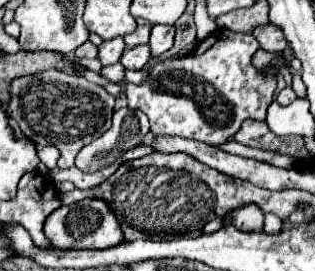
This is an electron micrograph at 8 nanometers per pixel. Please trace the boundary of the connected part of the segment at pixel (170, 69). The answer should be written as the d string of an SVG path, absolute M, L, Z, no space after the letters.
M218 28L192 54L174 62L152 64L152 74L142 86L126 82L128 108L144 112L156 136L194 138L212 146L222 144L240 128L242 120L266 118L276 78L264 78L264 70L252 66L250 60L258 48L258 40L252 34Z

